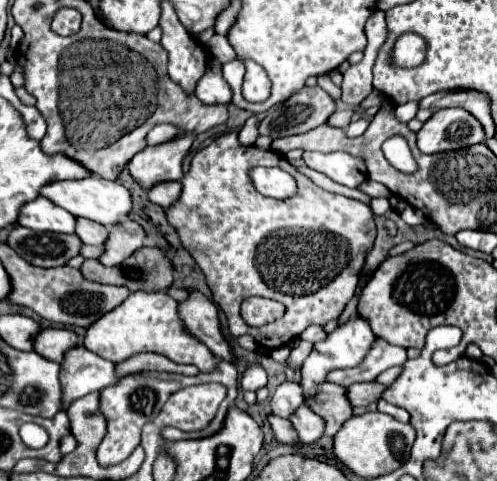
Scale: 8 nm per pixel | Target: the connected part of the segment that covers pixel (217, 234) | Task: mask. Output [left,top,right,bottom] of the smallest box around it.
[166,131,376,351]

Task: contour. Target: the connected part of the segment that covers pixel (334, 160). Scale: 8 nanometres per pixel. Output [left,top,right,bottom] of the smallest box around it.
[302,151,368,187]

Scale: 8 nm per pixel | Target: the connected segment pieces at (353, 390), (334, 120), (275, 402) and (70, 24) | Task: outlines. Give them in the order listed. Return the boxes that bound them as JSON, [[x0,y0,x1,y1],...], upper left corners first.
[[348,383,386,407],[328,109,354,129],[270,381,304,419],[50,9,82,35]]

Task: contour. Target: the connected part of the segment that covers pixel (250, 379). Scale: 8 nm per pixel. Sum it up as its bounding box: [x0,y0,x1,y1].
[240,365,268,393]

